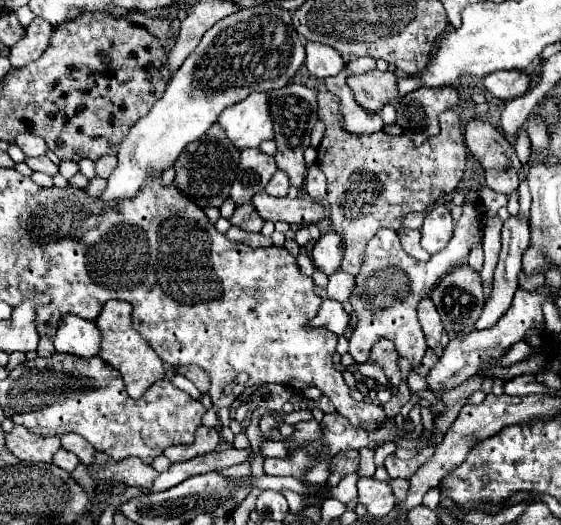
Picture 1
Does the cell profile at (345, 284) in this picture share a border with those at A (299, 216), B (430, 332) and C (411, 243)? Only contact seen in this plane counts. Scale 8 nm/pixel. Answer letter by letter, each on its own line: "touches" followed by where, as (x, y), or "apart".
A: apart
B: apart
C: apart

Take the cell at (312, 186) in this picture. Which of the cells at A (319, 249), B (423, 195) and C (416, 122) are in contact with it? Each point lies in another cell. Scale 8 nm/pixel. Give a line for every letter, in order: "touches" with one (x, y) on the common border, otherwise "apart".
A: apart
B: touches (325, 178)
C: apart

